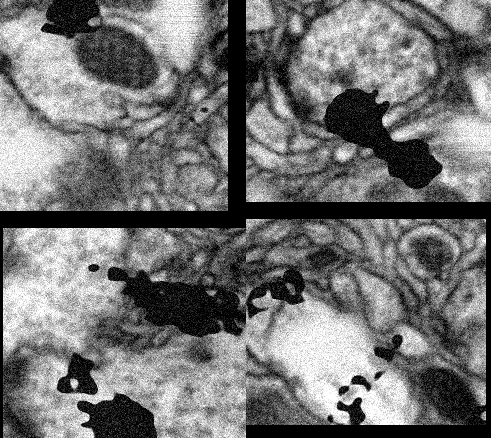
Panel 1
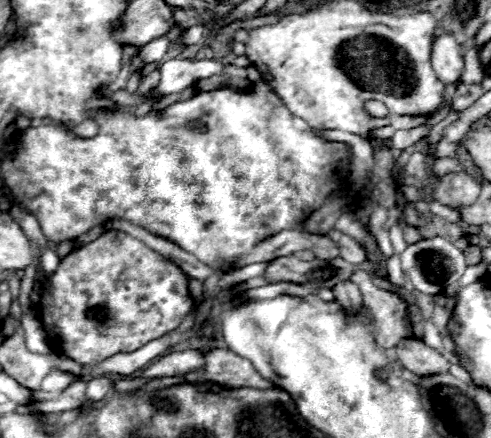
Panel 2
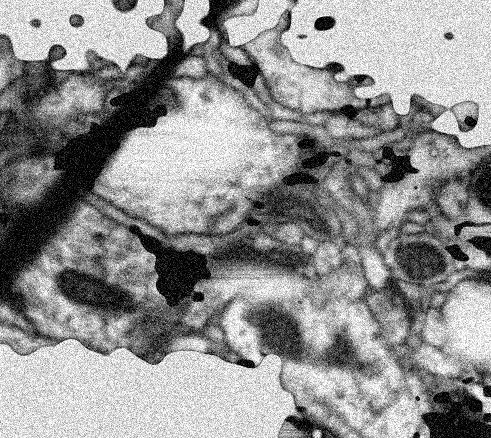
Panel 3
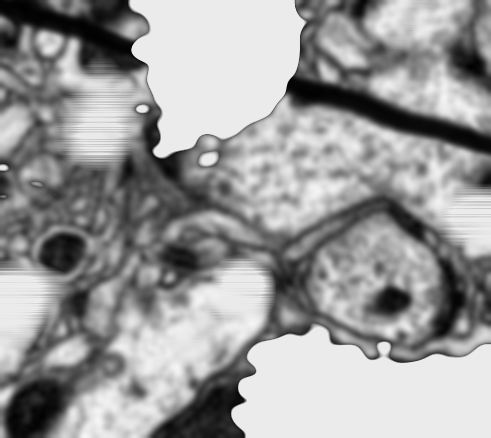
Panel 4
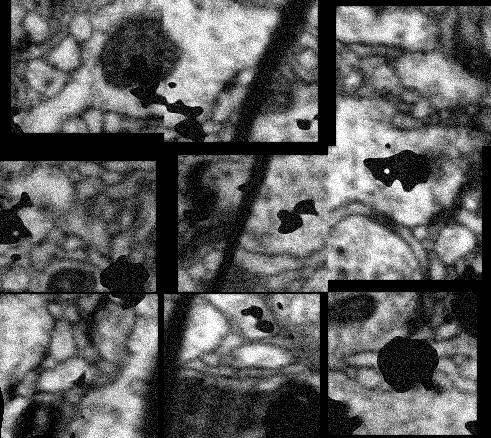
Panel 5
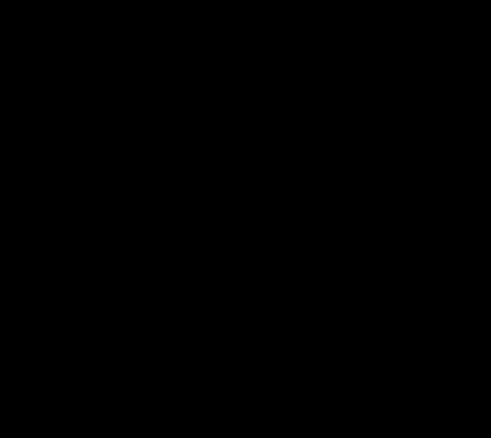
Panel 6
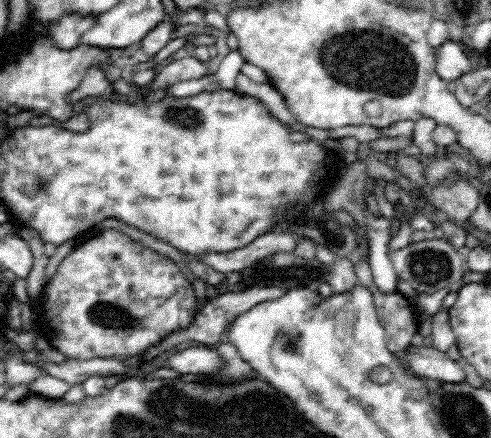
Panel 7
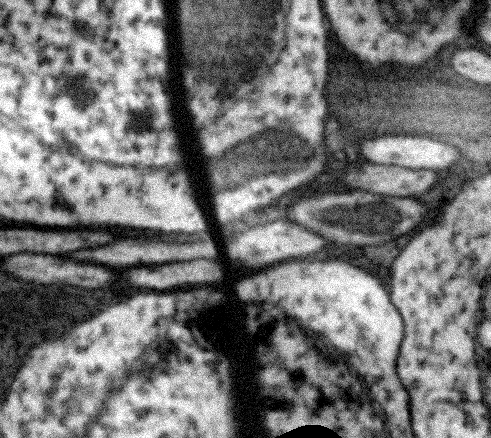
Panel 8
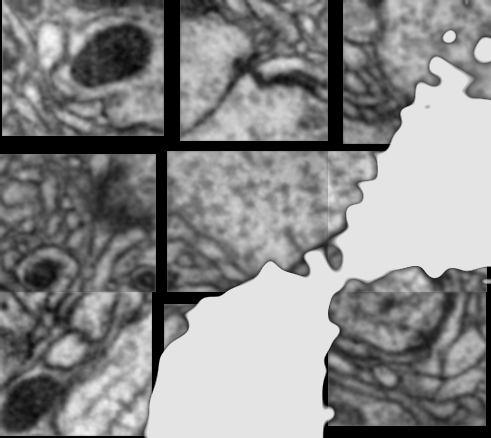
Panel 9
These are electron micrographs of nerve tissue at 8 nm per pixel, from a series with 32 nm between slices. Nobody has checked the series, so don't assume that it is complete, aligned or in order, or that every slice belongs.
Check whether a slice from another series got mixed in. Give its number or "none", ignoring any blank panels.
8

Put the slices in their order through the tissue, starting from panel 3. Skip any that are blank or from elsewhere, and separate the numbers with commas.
3, 5, 7, 4, 2, 1, 9

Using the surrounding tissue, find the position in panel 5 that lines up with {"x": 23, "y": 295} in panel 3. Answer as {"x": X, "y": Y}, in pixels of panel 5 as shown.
{"x": 406, "y": 319}

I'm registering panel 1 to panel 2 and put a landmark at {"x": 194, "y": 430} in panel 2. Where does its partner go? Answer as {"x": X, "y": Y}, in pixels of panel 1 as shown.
{"x": 440, "y": 194}

